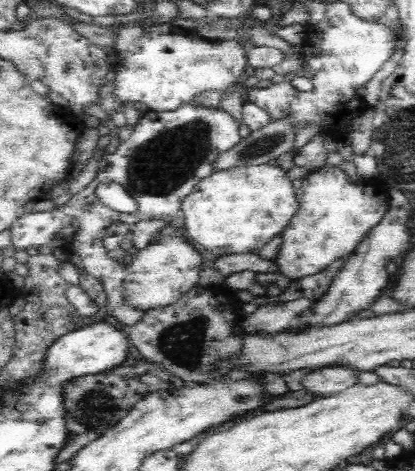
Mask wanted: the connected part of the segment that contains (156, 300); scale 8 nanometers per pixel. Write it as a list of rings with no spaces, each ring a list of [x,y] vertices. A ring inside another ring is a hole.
[[[187,237],[161,238],[139,251],[129,263],[125,276],[125,298],[131,306],[143,310],[169,305],[197,284],[203,265],[203,255]]]

